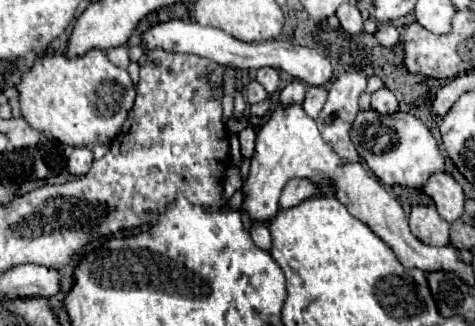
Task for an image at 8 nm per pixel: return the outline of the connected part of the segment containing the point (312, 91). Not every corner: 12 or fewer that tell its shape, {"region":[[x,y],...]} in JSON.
{"region":[[308,86],[304,104],[308,116],[318,112],[328,96],[322,86]]}

